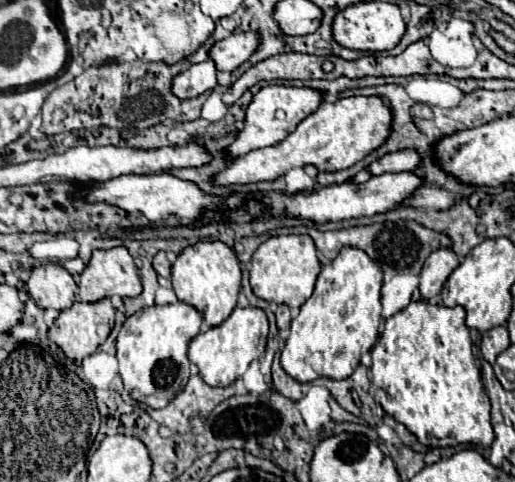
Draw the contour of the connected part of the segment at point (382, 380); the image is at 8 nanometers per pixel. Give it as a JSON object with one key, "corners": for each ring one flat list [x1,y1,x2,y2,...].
{"corners":[[426,299,412,301,406,309,384,321,384,329,372,347,372,389,382,409,398,423,406,425,422,445,428,447,454,447,454,445,480,445,490,447,494,431,490,423,490,401,480,381,480,369,474,363,470,331,464,323,464,307,432,305]]}

